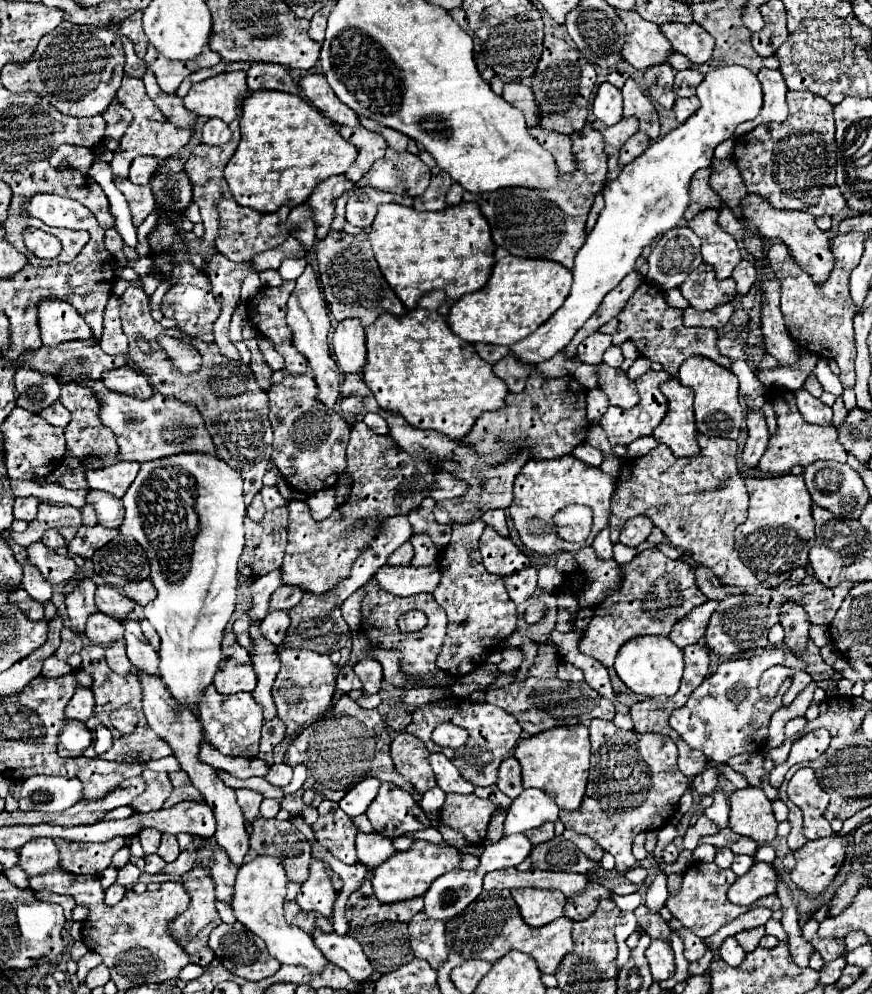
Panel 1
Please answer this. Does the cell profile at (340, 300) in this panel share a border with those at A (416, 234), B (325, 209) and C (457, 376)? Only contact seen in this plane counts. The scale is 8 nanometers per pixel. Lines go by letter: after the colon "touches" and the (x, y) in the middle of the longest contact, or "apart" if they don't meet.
A: touches (382, 273)
B: touches (325, 236)
C: touches (386, 313)

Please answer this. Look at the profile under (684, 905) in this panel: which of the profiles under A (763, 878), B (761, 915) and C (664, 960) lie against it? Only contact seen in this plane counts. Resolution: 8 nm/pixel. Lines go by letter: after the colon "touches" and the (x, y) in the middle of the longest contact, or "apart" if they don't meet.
A: touches (743, 905)
B: touches (739, 916)
C: apart

